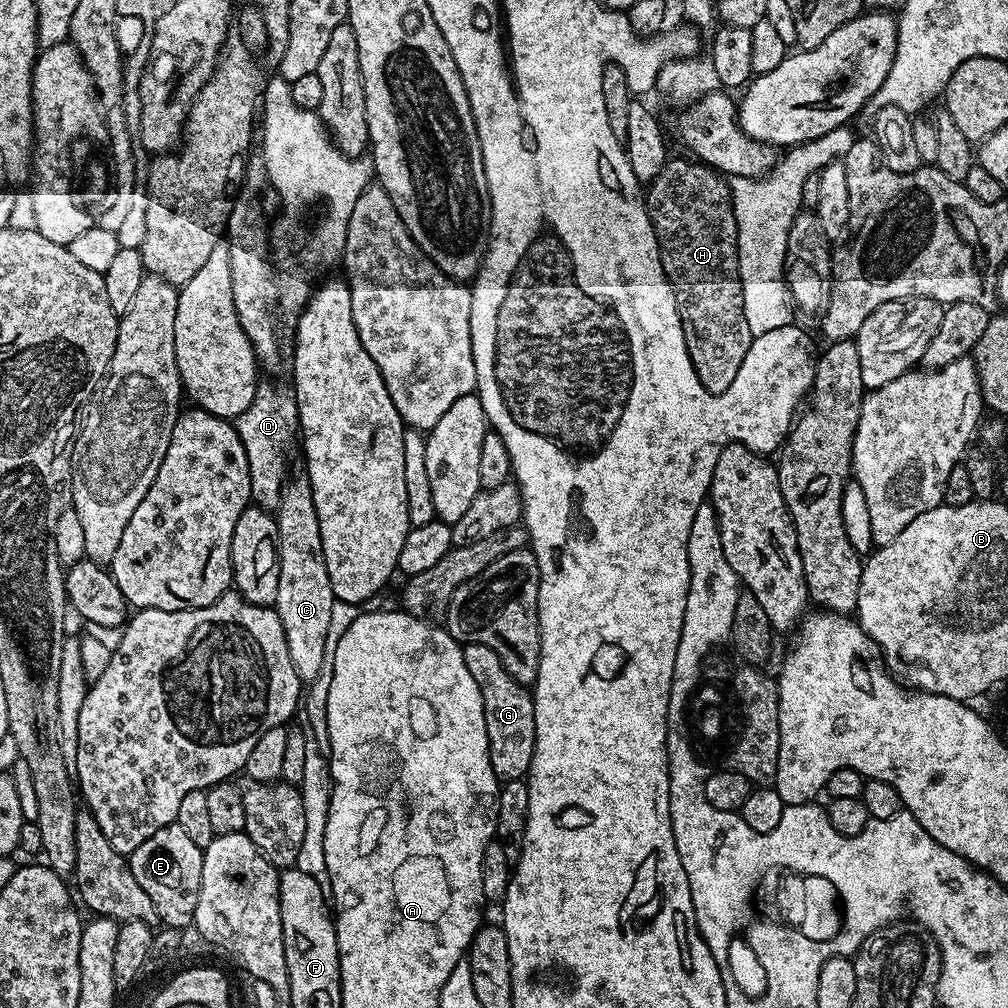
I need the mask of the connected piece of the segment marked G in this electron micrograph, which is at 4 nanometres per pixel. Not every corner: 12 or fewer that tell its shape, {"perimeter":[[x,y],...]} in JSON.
{"perimeter":[[463,645],[482,694],[490,766],[524,780],[536,745],[533,693],[490,646]]}

